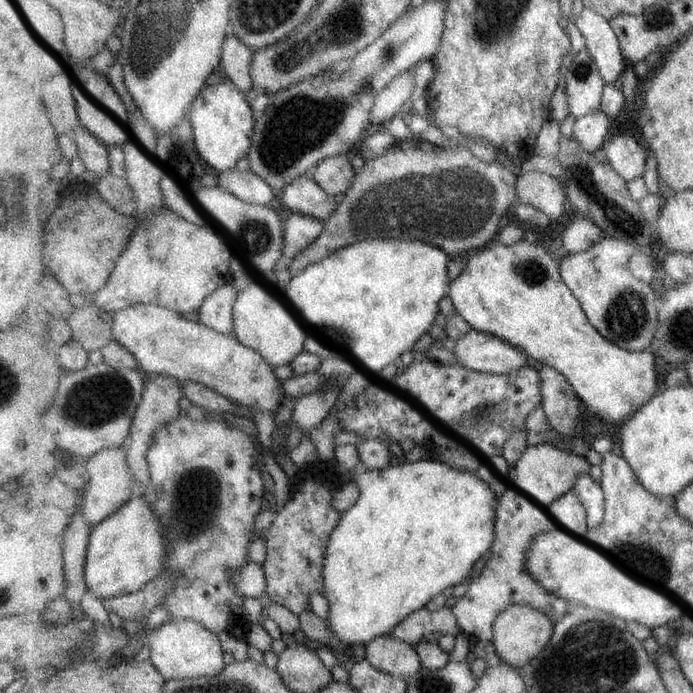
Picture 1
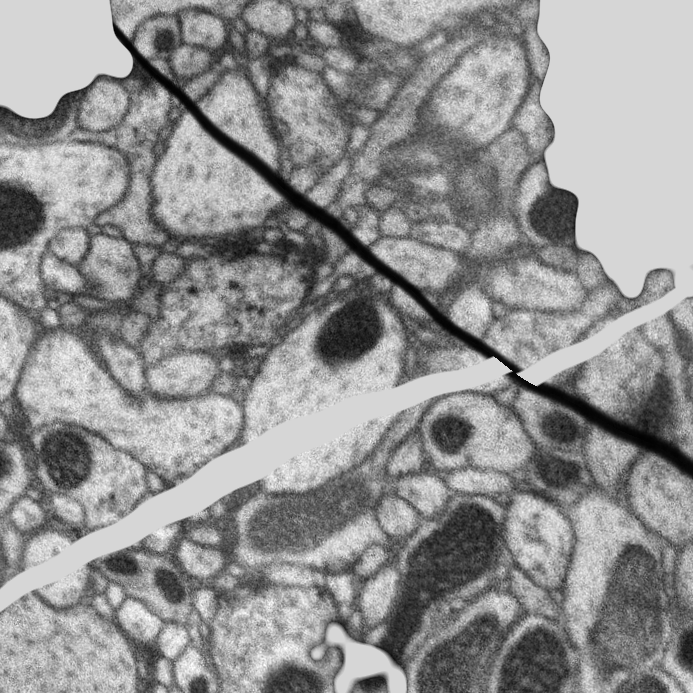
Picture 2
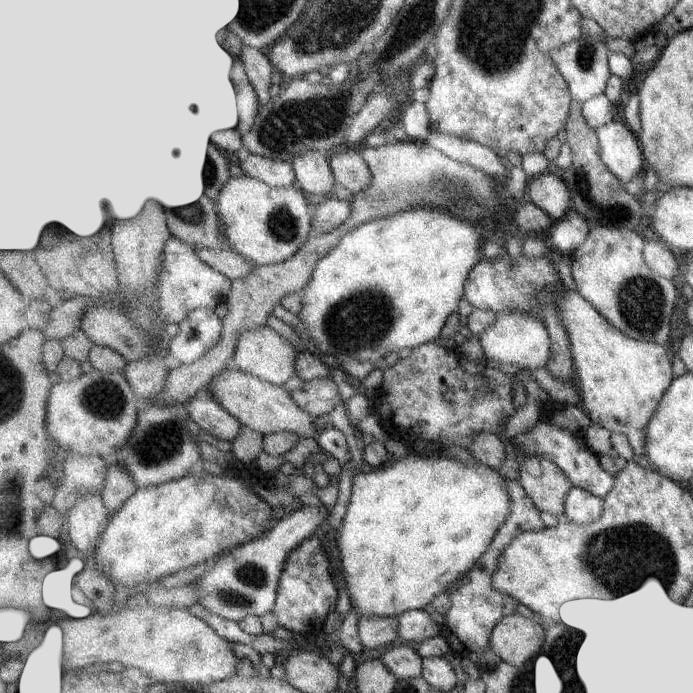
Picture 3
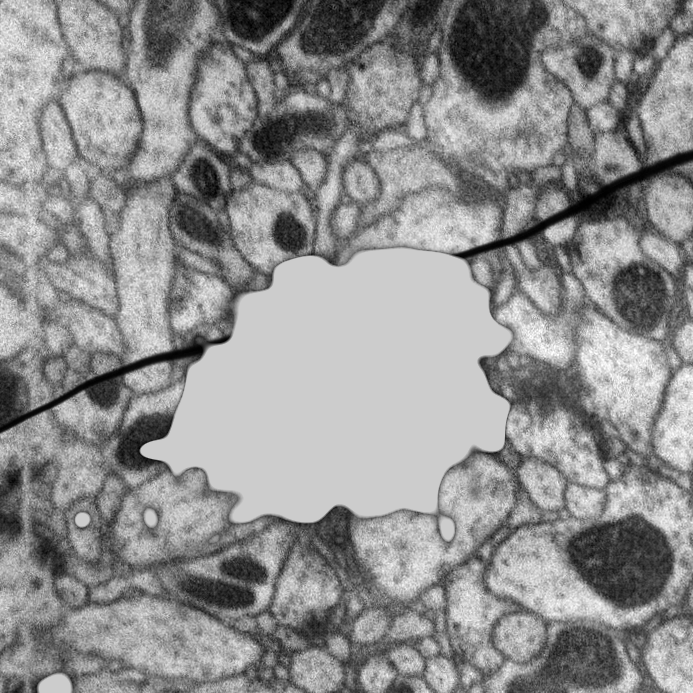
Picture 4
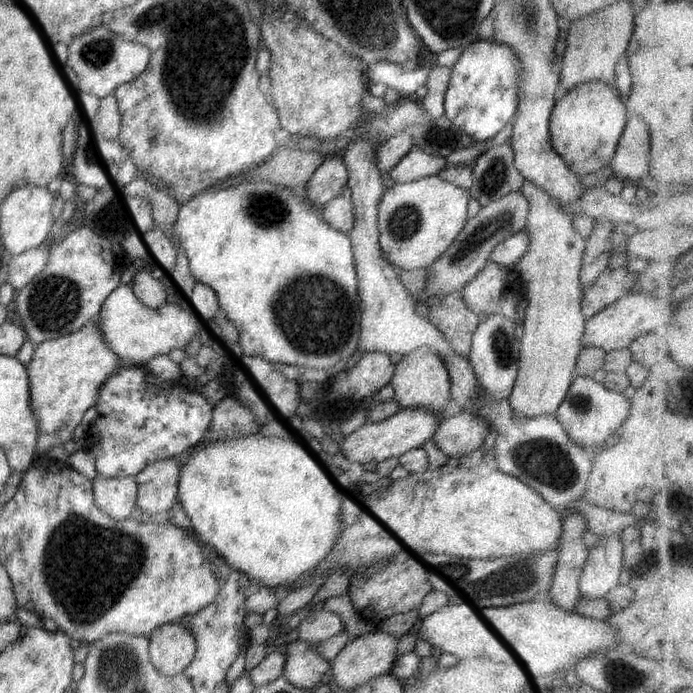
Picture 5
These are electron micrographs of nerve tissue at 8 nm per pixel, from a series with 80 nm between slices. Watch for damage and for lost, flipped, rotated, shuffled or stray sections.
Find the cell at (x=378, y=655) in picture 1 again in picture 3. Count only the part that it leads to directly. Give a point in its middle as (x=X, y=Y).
(x=405, y=664)

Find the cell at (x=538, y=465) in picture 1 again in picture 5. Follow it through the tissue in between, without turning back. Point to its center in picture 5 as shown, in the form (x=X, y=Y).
(x=157, y=487)

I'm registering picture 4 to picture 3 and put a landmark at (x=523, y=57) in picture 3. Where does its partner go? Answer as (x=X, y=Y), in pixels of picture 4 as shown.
(x=526, y=64)

